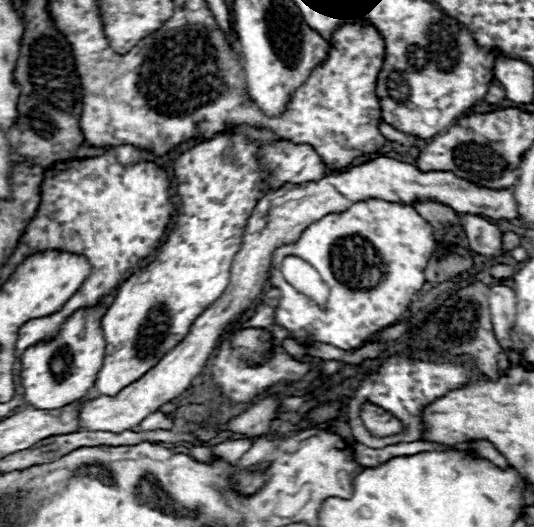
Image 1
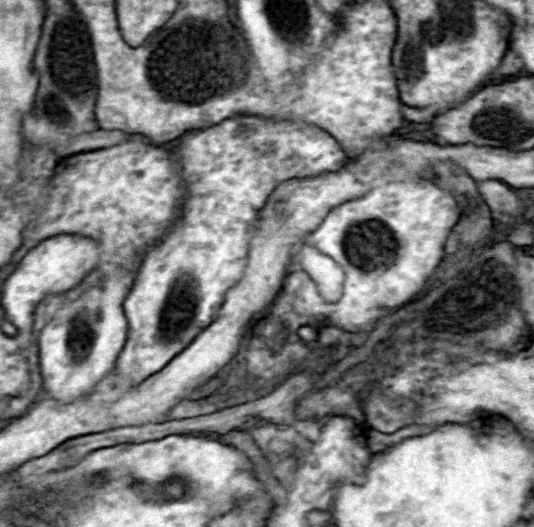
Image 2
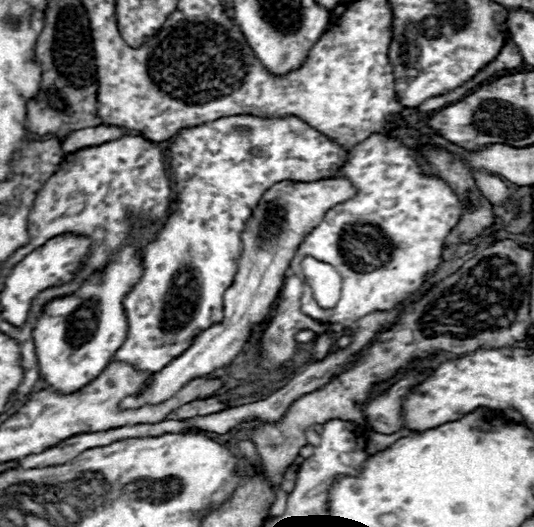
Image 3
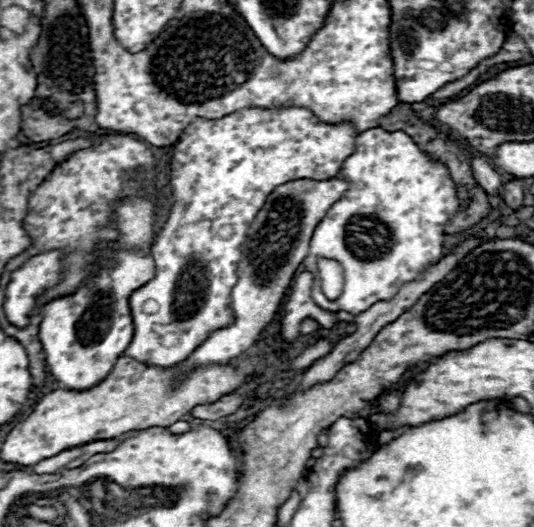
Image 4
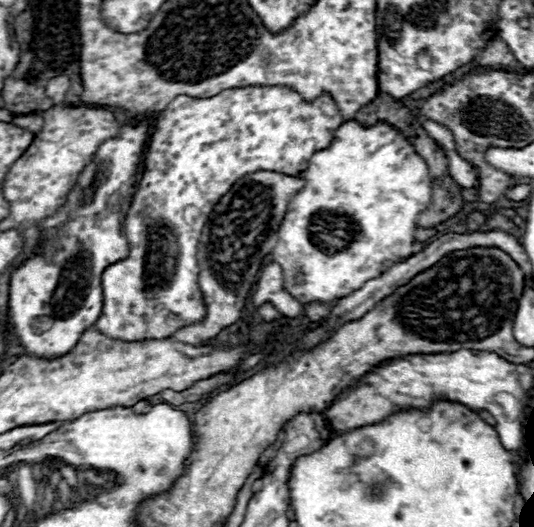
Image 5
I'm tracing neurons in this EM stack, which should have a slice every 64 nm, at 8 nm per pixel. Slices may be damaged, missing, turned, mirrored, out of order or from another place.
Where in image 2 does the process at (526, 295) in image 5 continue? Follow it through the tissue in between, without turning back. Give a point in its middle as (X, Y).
(531, 271)

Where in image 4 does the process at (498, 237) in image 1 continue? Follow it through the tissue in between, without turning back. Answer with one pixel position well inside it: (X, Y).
(490, 181)

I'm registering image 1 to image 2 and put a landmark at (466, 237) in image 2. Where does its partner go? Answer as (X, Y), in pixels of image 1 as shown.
(444, 264)

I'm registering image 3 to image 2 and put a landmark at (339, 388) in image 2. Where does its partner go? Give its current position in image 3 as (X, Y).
(337, 392)

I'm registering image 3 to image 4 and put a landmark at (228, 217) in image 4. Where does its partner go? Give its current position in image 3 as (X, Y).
(222, 213)

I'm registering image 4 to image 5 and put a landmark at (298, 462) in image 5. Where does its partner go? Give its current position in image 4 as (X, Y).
(342, 471)

